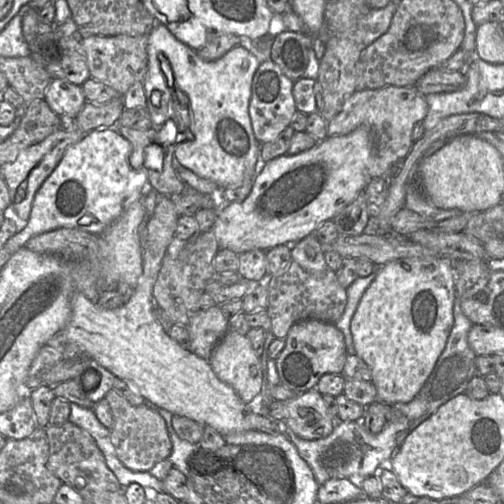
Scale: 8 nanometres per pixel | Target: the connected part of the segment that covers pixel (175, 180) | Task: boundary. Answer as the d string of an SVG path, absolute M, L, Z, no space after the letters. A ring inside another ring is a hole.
M154 144L160 147L162 153L162 168L161 170L149 168L146 169L148 175L148 181L153 188L159 193L169 197L172 201L176 195L180 195L184 192L184 184L180 181L177 171L172 165L172 156L175 146L171 144ZM163 150L166 151L164 157Z

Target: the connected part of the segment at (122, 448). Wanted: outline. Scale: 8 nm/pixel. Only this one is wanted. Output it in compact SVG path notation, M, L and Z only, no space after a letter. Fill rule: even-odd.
M116 389L110 390L104 398L110 406L113 425L110 429L112 444L122 464L137 472L150 472L160 461L168 459L172 443L164 418L146 407L131 405Z

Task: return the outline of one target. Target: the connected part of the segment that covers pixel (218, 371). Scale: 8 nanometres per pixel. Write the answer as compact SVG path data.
M229 329L213 349L208 362L217 377L231 386L239 398L249 406L262 389L263 373L261 359L262 356L257 356L246 335Z

